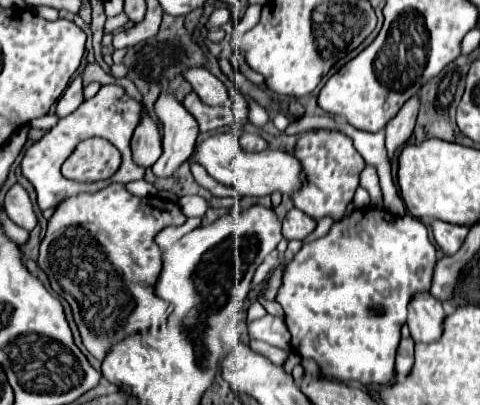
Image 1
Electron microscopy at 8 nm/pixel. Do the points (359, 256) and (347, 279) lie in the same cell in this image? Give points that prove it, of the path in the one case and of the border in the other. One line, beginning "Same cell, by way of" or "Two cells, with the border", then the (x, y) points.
Same cell, by way of (351, 267)

